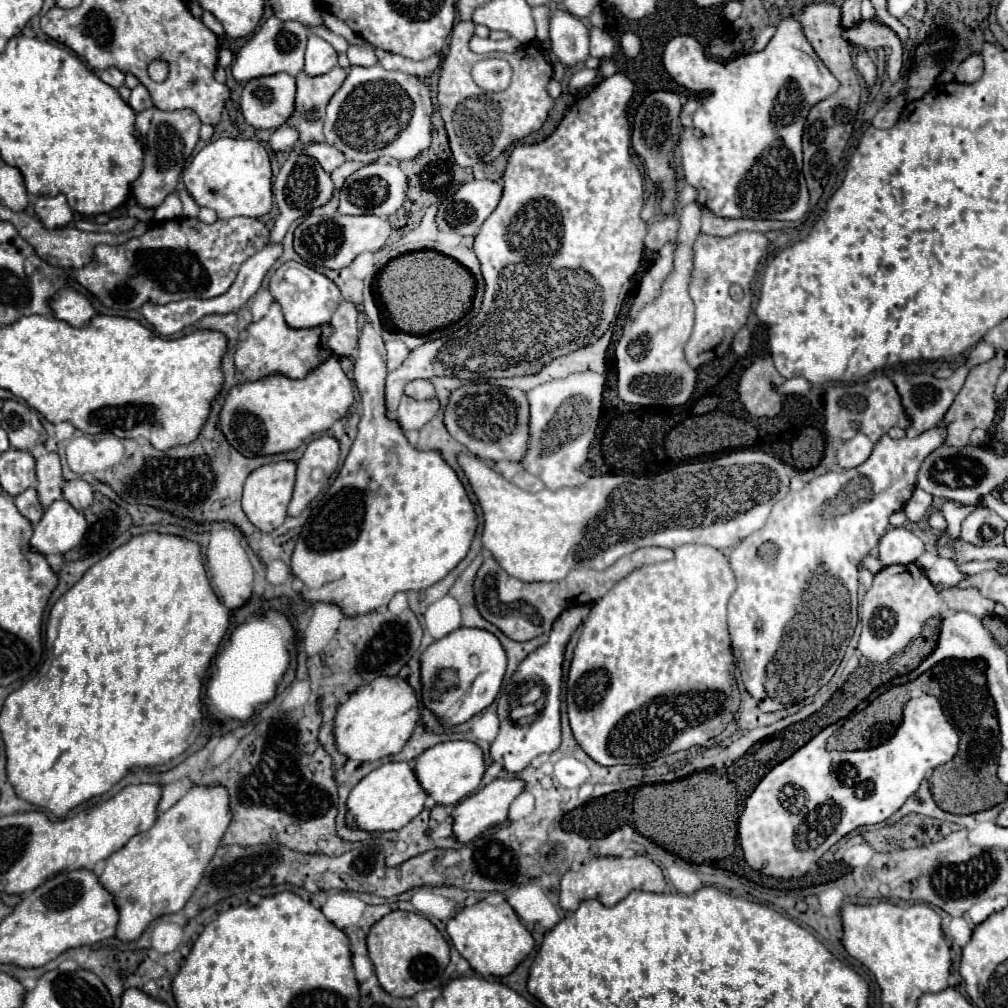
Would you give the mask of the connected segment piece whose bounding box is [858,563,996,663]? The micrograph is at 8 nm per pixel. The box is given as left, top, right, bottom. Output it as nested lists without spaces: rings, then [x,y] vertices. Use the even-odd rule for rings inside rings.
[[[916,563],[910,565],[890,565],[874,575],[872,587],[862,599],[862,633],[858,641],[860,653],[874,663],[888,661],[894,653],[902,651],[912,637],[916,637],[926,623],[926,619],[938,615],[942,609],[950,611],[968,611],[978,619],[992,615],[994,601],[982,597],[976,589],[938,589],[926,577],[924,569],[918,569]]]

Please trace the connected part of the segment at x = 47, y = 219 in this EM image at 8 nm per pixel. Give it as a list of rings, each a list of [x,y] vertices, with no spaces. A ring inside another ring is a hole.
[[[54,195],[54,197],[38,197],[34,211],[38,219],[48,227],[64,227],[72,221],[72,209],[68,207],[68,201],[64,195]]]

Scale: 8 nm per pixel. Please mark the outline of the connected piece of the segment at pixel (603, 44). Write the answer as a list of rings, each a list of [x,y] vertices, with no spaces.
[[[592,27],[590,31],[590,55],[592,57],[600,57],[600,59],[610,57],[614,53],[614,47],[616,47],[614,39],[604,29]]]

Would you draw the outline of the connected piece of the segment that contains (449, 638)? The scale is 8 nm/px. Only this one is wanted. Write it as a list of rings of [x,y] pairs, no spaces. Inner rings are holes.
[[[460,627],[434,641],[422,653],[422,703],[432,709],[442,723],[458,725],[486,709],[496,695],[506,671],[506,651],[498,637],[486,629]]]

